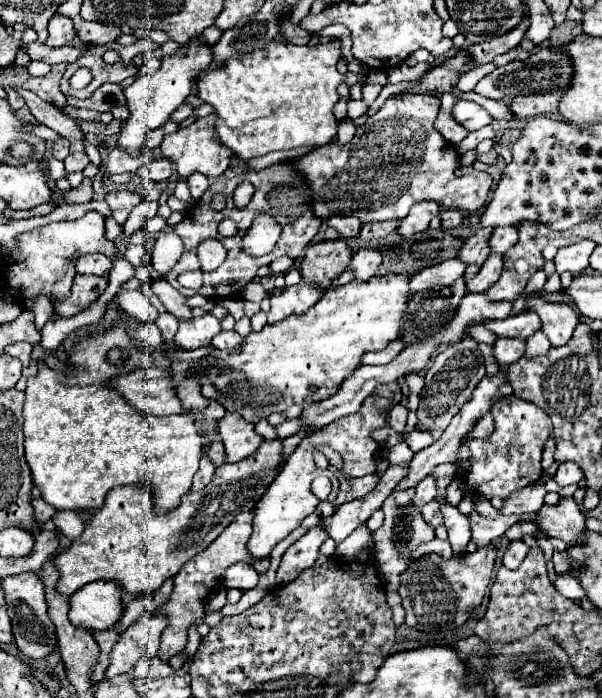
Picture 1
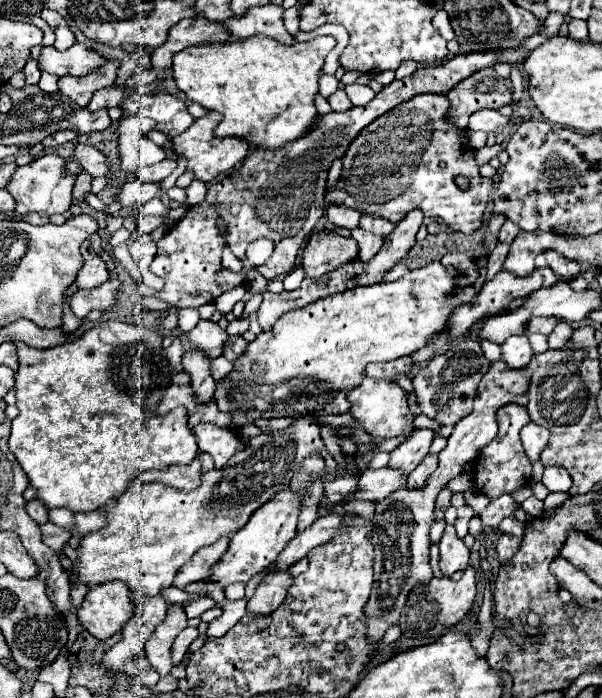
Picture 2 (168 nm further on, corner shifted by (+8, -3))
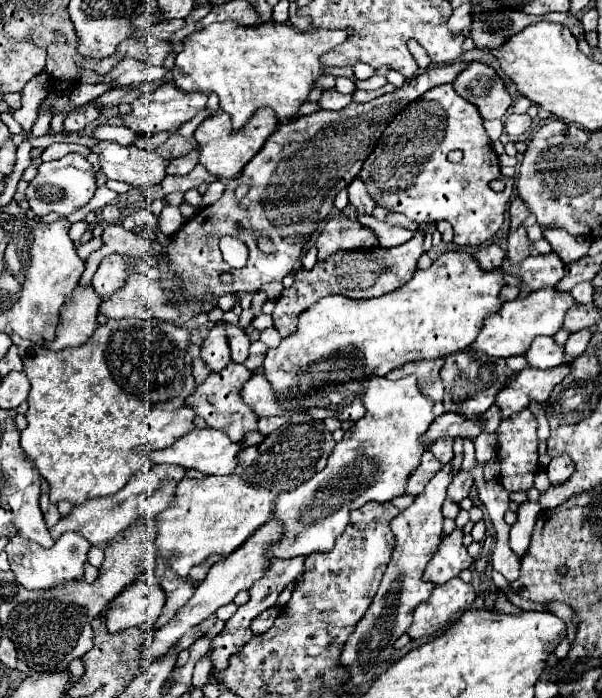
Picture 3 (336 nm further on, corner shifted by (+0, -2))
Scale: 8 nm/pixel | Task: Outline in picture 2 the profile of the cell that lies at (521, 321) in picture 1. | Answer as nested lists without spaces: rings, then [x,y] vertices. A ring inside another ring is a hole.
[[[535,316],[533,320],[529,320],[529,324],[525,324],[525,336],[539,332],[539,334],[547,334],[553,330],[553,326],[557,324],[557,318],[547,318],[547,316]]]

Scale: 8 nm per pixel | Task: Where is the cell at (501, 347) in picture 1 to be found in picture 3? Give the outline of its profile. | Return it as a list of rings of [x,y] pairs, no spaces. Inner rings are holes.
[[[537,337],[531,343],[525,357],[531,367],[549,369],[549,367],[557,367],[565,361],[565,349],[553,337]]]

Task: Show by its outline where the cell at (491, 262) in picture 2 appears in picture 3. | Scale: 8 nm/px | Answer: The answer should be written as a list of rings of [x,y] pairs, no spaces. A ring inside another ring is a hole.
[[[519,225],[515,231],[509,233],[507,237],[507,259],[513,265],[519,265],[521,259],[531,255],[531,241],[527,237],[527,231],[523,225]]]

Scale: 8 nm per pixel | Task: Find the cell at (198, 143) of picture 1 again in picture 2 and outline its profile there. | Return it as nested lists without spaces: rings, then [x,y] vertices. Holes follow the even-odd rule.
[[[207,112],[203,118],[197,118],[181,136],[175,136],[173,142],[173,154],[179,158],[183,156],[187,160],[187,170],[195,174],[201,182],[211,182],[219,174],[231,170],[237,162],[241,162],[249,154],[249,144],[245,140],[217,140],[213,136],[213,128],[223,119],[218,112]]]

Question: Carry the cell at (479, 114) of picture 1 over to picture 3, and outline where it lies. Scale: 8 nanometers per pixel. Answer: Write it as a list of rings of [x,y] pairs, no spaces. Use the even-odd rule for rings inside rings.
[[[513,113],[513,115],[505,117],[505,131],[511,137],[519,137],[519,135],[527,133],[531,129],[531,125],[533,125],[533,119],[527,113],[525,115],[515,115]]]

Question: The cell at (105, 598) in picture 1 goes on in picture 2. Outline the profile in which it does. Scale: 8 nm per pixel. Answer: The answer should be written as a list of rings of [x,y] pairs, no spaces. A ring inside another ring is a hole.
[[[105,582],[93,586],[77,608],[79,624],[95,638],[109,638],[133,616],[135,602],[121,582]]]

